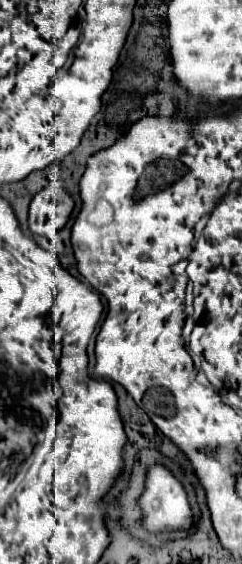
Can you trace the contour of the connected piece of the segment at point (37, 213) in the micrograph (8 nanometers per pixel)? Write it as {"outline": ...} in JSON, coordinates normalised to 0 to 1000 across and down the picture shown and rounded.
{"outline":[[[186,332],[161,339],[120,371],[120,406],[136,417],[194,417],[244,410],[310,371],[302,349],[244,332]]]}

